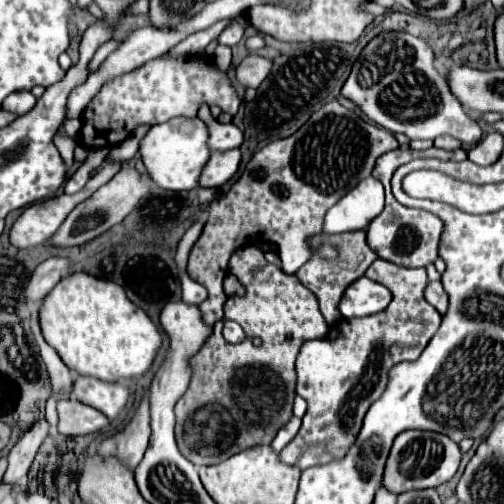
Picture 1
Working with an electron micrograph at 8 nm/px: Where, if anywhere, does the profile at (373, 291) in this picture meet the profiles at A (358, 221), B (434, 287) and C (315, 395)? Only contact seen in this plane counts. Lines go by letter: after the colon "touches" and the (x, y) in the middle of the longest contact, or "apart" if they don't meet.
A: apart
B: apart
C: touches (380, 311)

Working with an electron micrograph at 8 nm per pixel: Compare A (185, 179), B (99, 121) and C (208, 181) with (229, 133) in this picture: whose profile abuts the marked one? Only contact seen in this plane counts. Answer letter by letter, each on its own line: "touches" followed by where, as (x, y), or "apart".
A: touches (206, 130)
B: touches (201, 105)
C: touches (224, 151)

